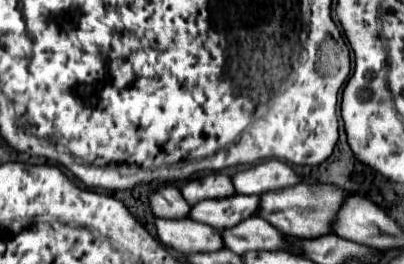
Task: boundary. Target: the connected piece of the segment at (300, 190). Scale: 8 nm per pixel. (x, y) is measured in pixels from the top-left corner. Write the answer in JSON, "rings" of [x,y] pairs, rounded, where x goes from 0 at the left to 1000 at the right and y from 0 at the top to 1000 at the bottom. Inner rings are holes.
{"rings":[[[730,697],[691,720],[671,720],[641,742],[641,811],[666,848],[676,848],[686,871],[710,879],[720,894],[745,902],[775,902],[800,894],[819,879],[824,818],[834,811],[834,788],[844,773],[844,750],[854,742],[854,720],[814,697]],[[785,795],[785,818],[780,818]]]}

